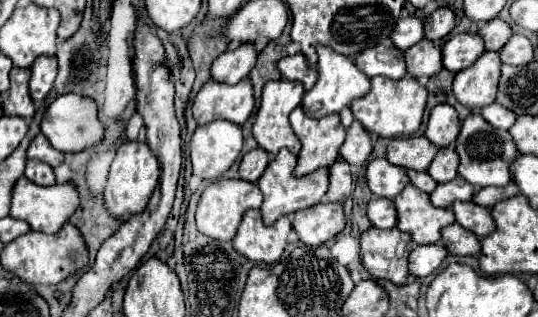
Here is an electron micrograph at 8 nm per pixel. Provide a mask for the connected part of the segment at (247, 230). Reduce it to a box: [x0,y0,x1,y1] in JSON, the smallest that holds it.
[232,208,292,264]

